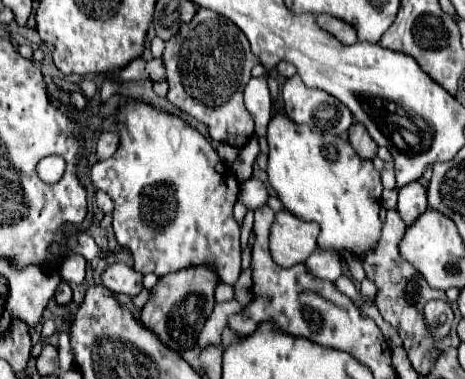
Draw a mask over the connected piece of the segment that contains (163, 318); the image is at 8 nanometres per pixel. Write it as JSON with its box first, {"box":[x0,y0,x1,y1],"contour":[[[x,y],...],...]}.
{"box":[140,265,220,353],"contour":[[[198,265],[198,267],[188,267],[178,273],[170,273],[160,277],[156,287],[152,289],[152,299],[150,303],[142,309],[140,321],[146,325],[150,331],[154,331],[164,345],[174,349],[176,353],[188,351],[196,345],[200,331],[210,317],[214,309],[214,291],[220,283],[220,277],[212,265]]]}

